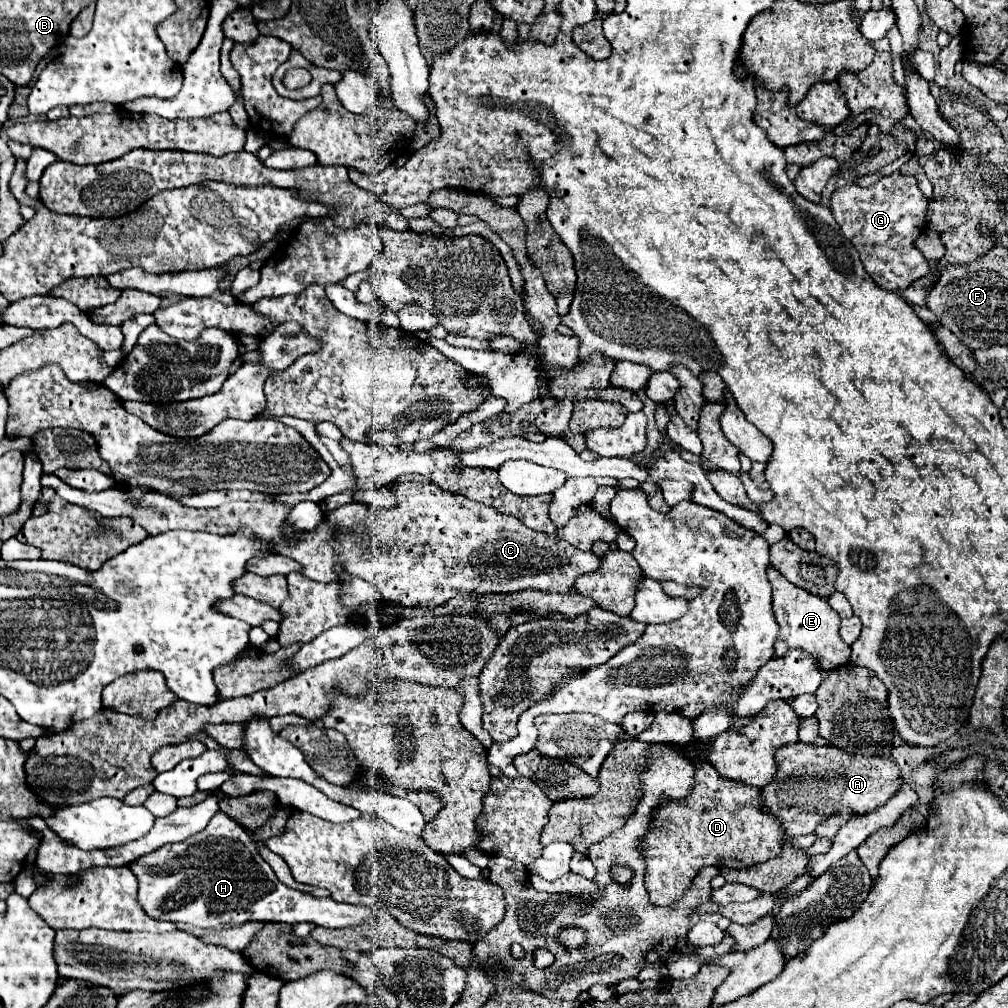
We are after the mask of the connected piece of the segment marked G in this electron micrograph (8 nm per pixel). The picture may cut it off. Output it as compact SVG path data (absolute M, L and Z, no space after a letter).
M901 172L885 176L869 188L843 186L831 196L831 212L841 232L857 248L873 282L889 292L903 292L915 280L929 274L929 262L913 246L915 238L925 228L927 204L929 200L917 188L915 176Z

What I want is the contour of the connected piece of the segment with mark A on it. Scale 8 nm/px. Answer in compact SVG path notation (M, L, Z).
M787 744L775 752L775 762L775 780L761 790L763 810L779 818L783 834L789 838L815 832L817 824L843 806L849 806L857 814L867 814L885 804L903 782L901 768L893 758L847 754L835 746Z

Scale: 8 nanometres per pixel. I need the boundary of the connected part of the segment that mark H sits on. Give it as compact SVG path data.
M217 812L209 822L209 826L199 834L177 844L165 844L159 850L131 862L129 868L139 878L137 898L145 914L155 920L167 920L173 924L191 924L199 928L223 928L223 926L237 926L245 922L287 922L287 924L313 922L325 928L345 928L345 926L357 926L363 920L371 918L373 914L373 908L369 906L351 906L351 904L335 902L333 898L315 898L311 894L281 884L275 872L271 870L271 866L259 856L249 834L223 812Z

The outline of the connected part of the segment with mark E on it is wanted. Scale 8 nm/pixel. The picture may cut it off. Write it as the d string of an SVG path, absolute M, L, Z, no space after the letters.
M767 568L769 582L773 586L773 614L779 624L779 636L775 642L777 656L783 656L789 648L799 648L821 660L825 670L835 670L849 662L851 648L839 636L839 614L827 604L827 600L809 594L803 588L787 582L775 568Z

